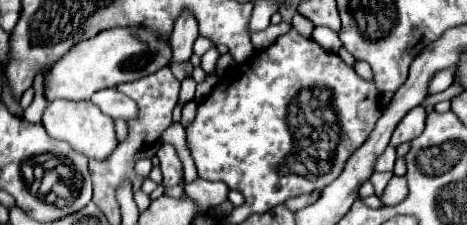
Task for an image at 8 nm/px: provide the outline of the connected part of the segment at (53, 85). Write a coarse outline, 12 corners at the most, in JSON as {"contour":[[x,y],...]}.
{"contour":[[147,29],[73,45],[45,73],[45,99],[91,99],[171,59]]}

